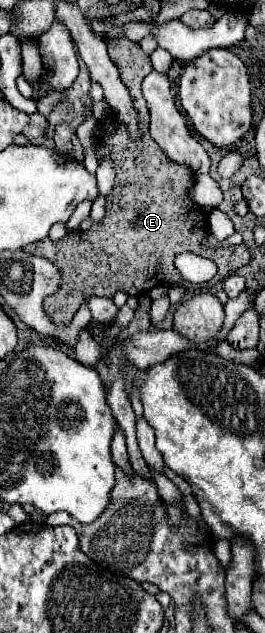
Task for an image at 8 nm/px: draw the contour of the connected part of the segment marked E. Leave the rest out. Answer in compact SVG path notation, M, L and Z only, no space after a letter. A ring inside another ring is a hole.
M109 41L107 49L135 103L139 115L139 139L129 137L127 125L115 113L109 113L99 121L95 153L99 161L111 159L115 169L115 185L105 197L105 217L99 223L93 223L89 231L71 231L59 241L43 239L25 247L27 253L55 263L63 275L59 291L43 301L45 313L59 325L73 319L81 305L81 297L113 297L117 291L139 297L165 283L167 287L181 285L181 275L175 269L173 259L183 251L209 257L217 263L219 271L205 287L215 287L249 261L249 249L203 245L209 237L207 213L191 201L195 173L187 165L167 159L165 151L149 137L149 112L141 92L143 77L153 71L149 57L131 41Z

